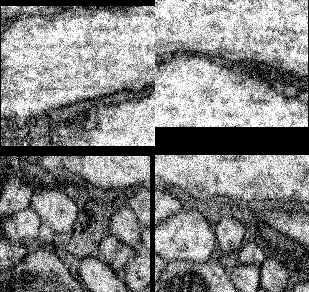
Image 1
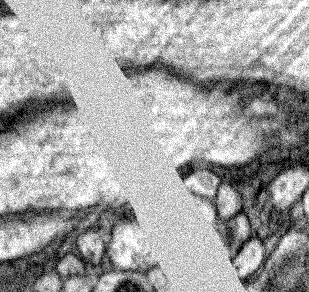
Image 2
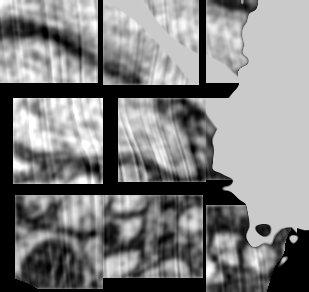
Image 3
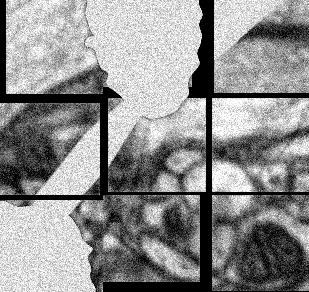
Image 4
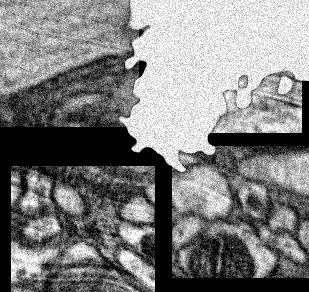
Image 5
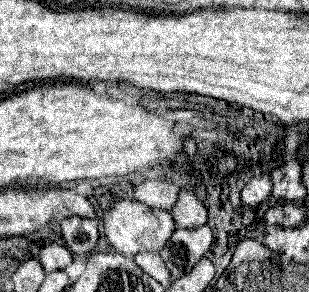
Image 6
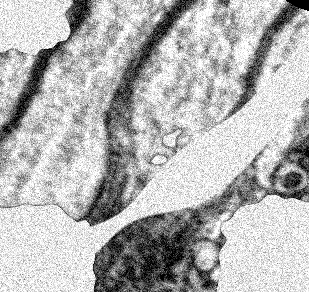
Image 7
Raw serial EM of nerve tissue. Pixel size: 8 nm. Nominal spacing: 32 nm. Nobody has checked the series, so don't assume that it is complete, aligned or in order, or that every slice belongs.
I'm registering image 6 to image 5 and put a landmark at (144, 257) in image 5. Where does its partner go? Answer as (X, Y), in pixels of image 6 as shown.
(189, 268)

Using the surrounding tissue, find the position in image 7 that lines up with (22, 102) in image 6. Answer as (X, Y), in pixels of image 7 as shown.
(172, 36)

